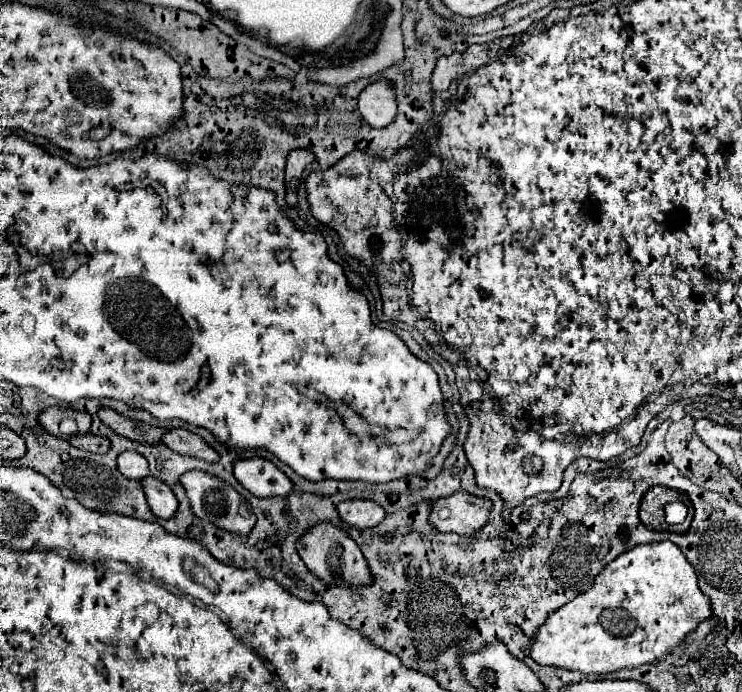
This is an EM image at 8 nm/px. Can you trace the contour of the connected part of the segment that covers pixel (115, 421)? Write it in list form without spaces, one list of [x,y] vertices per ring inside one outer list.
[[[107,408],[99,410],[99,418],[115,434],[121,434],[121,436],[133,440],[133,442],[141,442],[141,444],[147,444],[147,446],[161,444],[161,438],[167,432],[165,428],[155,428],[155,426],[149,426],[149,424],[143,424],[143,422],[137,422],[137,420],[129,420],[125,416],[117,414],[115,410],[107,410]]]

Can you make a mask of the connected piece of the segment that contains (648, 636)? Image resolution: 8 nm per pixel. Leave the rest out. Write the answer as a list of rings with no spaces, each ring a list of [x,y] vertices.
[[[669,540],[639,544],[609,562],[595,578],[591,590],[579,594],[573,602],[549,614],[531,646],[531,658],[541,666],[557,666],[599,676],[615,670],[639,668],[643,664],[653,664],[665,658],[669,650],[675,650],[683,638],[697,630],[697,626],[711,614],[711,600],[699,590],[695,570],[677,544]]]

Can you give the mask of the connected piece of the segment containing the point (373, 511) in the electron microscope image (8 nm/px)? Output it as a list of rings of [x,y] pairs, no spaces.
[[[347,500],[337,506],[341,520],[353,528],[373,528],[385,518],[385,510],[369,500]]]

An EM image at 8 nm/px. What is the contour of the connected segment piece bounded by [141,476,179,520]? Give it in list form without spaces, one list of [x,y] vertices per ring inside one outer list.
[[[151,476],[145,478],[141,484],[145,488],[147,502],[149,502],[151,512],[155,516],[169,520],[169,518],[173,518],[177,514],[179,502],[177,502],[175,494],[171,492],[171,488],[167,484],[163,484],[163,482],[159,482],[157,478],[151,478]]]

